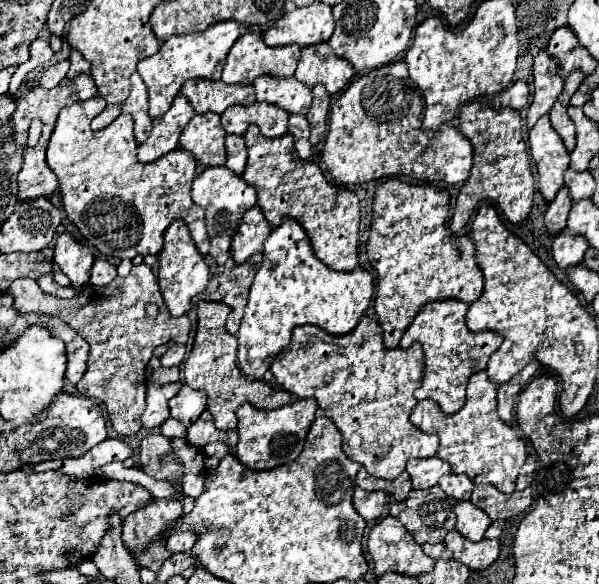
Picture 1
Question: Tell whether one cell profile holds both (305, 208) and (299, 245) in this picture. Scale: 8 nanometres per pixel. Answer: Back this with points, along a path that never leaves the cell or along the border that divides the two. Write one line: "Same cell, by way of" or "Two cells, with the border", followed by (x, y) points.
Two cells, with the border (273, 228), (279, 227), (283, 220), (287, 218), (296, 220), (302, 225), (306, 235), (308, 235), (314, 255), (330, 269), (347, 272)

